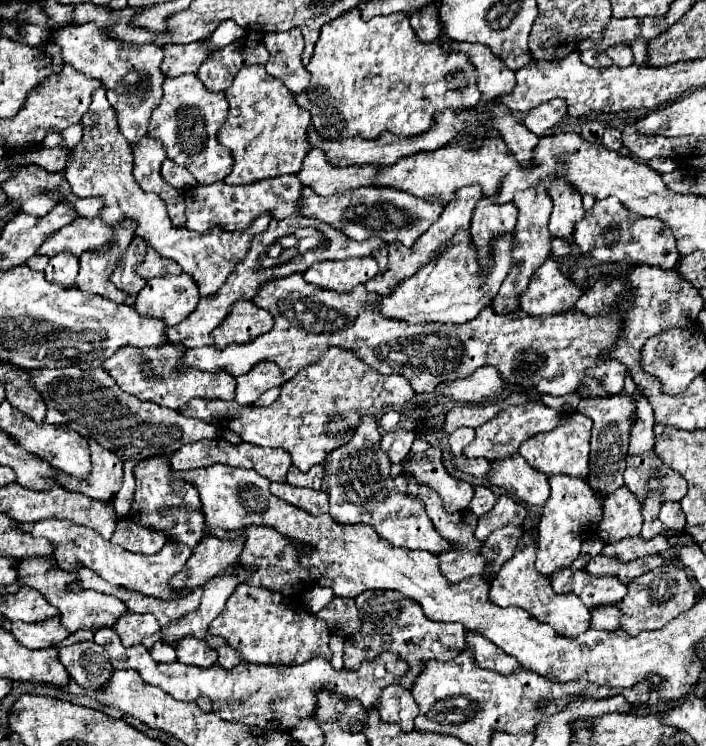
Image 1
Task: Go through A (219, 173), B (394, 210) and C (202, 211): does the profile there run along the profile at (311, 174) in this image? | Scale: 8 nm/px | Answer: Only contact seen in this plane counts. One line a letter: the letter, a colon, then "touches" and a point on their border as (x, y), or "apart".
A: apart
B: touches (337, 193)
C: touches (300, 180)

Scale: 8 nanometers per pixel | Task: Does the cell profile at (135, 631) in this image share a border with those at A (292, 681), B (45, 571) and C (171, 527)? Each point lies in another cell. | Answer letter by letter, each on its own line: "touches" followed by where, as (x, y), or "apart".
A: touches (121, 641)
B: touches (118, 618)
C: apart

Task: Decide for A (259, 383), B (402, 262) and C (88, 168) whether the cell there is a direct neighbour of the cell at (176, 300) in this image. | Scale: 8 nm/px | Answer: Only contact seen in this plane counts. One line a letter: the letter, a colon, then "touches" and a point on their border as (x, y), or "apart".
A: apart
B: apart
C: touches (193, 282)

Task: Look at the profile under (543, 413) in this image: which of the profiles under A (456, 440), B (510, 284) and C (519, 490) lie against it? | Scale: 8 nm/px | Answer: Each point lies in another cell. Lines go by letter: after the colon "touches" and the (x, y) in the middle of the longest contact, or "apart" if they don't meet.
A: touches (470, 442)
B: apart
C: touches (504, 458)

